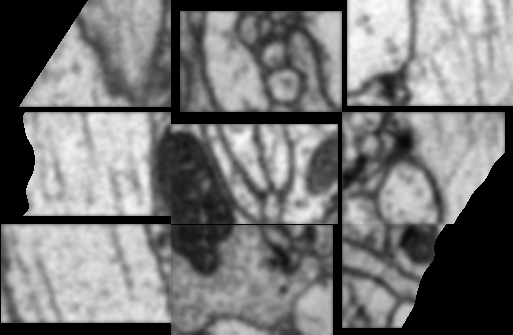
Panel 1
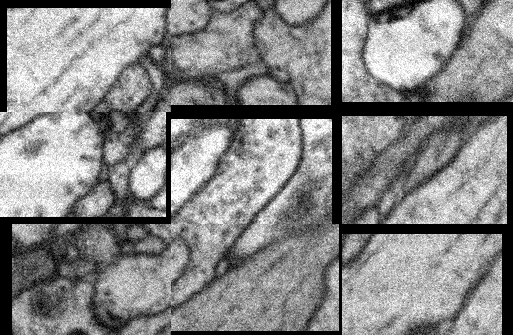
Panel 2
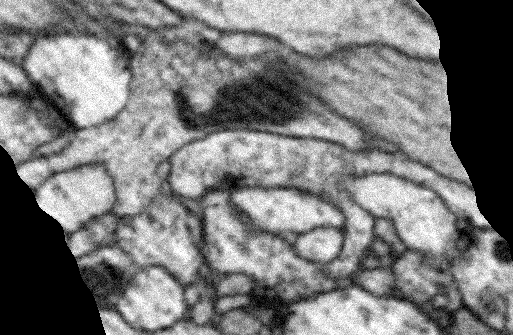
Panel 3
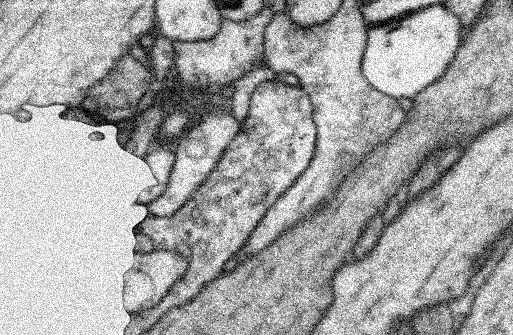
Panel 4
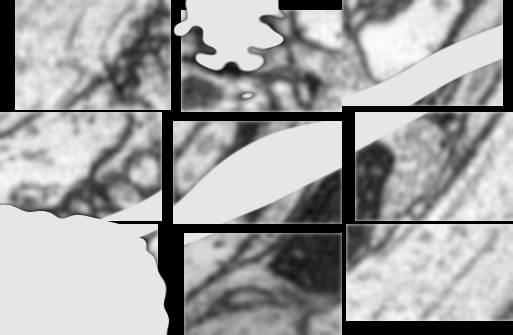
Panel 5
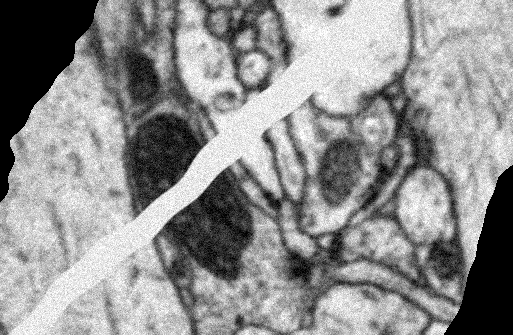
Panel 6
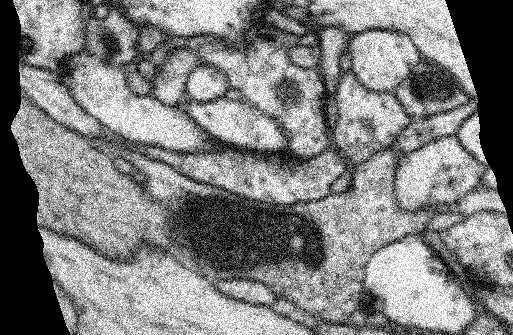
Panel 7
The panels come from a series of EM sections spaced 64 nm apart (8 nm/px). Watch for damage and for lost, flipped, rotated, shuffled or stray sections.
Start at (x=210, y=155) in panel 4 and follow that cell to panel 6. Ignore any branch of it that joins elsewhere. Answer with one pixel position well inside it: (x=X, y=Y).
(x=289, y=169)

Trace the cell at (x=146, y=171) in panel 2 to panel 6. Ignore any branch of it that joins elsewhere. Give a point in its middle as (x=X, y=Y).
(x=253, y=67)

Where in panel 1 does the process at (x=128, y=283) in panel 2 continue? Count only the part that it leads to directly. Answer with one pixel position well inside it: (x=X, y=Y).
(x=235, y=80)

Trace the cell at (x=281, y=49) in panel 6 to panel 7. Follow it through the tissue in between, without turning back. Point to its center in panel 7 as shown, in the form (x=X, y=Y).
(x=263, y=74)

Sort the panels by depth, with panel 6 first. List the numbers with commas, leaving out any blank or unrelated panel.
6, 1, 5, 7, 3, 2, 4

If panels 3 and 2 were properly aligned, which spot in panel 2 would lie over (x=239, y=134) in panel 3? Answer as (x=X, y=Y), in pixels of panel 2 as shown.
(x=282, y=175)

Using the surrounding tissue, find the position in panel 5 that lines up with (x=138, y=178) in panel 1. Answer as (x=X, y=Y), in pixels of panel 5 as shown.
(x=358, y=276)

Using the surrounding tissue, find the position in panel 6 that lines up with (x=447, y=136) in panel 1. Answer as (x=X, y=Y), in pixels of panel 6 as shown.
(x=465, y=135)

